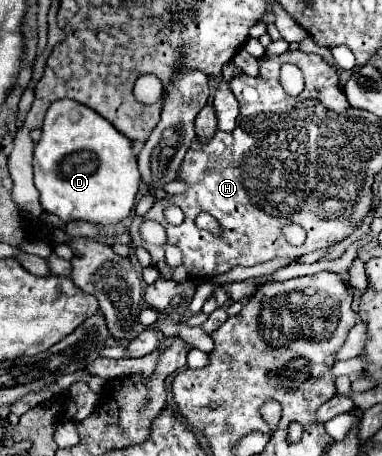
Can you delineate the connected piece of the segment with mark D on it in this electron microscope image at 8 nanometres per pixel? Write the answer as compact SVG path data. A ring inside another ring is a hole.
M59 99L51 103L47 109L43 127L43 135L35 145L33 151L33 161L35 161L35 185L41 193L39 203L47 213L57 215L59 219L75 221L83 219L95 225L115 225L121 223L125 217L129 217L133 205L135 205L135 195L139 191L141 175L137 169L137 159L133 155L131 139L123 137L107 119L99 117L93 109L73 101L72 99ZM69 111L78 111L80 119L77 122L69 121L67 115Z

